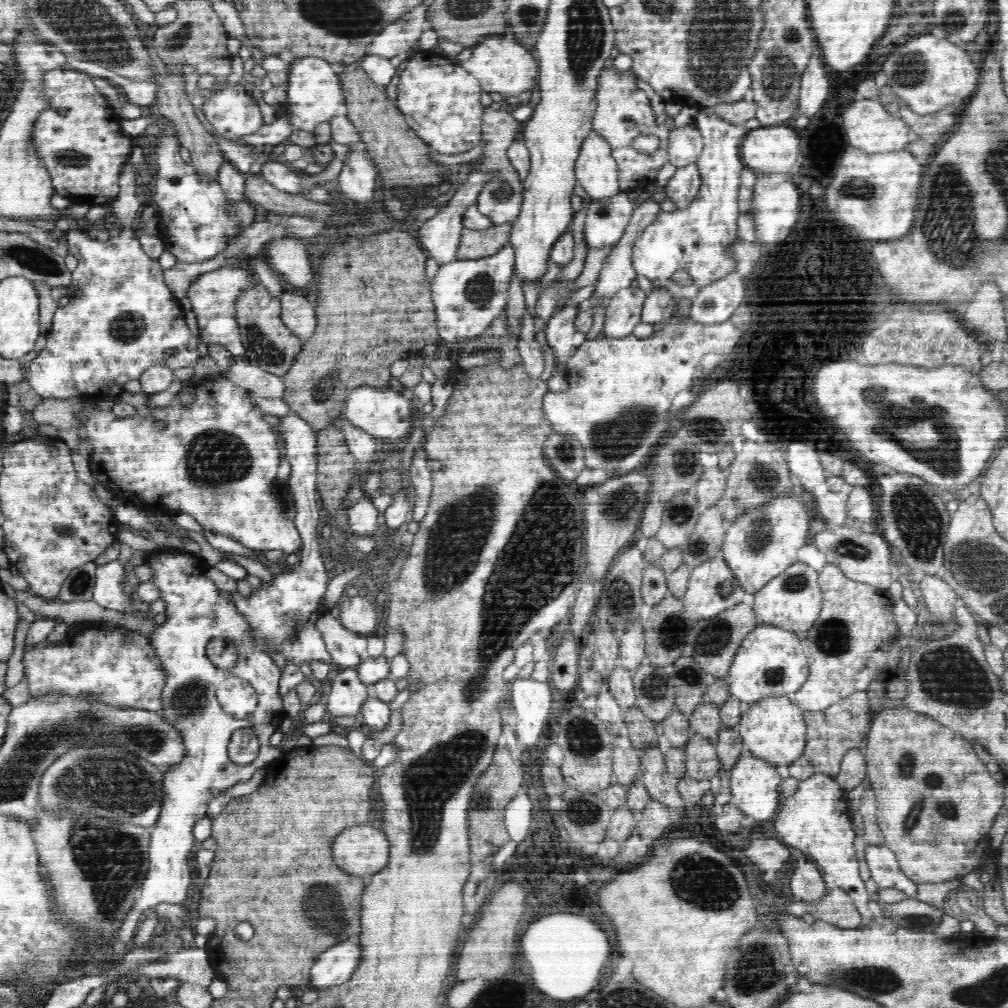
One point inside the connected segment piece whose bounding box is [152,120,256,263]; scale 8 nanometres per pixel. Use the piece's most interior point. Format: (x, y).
(197, 220)

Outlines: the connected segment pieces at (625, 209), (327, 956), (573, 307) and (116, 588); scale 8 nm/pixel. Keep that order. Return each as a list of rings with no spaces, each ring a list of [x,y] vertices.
[[[624,190],[604,200],[591,200],[584,229],[587,248],[600,250],[618,242],[636,207]]]
[[[352,936],[346,942],[336,944],[326,952],[322,952],[320,960],[316,960],[316,968],[311,968],[312,980],[308,983],[318,992],[322,988],[328,989],[330,986],[342,984],[352,976],[358,964],[360,964],[360,944],[358,936]]]
[[[566,304],[549,318],[543,336],[558,361],[566,361],[584,342],[586,334],[576,331],[575,318],[579,314],[577,304]]]
[[[118,560],[97,566],[94,602],[108,610],[134,610],[131,603],[134,596],[123,591],[124,571]]]

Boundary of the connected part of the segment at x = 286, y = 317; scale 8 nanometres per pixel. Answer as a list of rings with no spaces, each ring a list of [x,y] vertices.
[[[282,293],[280,298],[282,304],[283,323],[292,330],[302,345],[310,340],[317,326],[316,310],[304,296]]]

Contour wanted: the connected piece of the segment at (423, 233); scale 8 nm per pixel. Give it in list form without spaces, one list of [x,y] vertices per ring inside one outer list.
[[[474,169],[468,174],[468,178],[466,178],[466,181],[463,182],[460,188],[456,189],[456,193],[446,206],[440,208],[440,212],[435,216],[427,219],[423,226],[418,229],[418,232],[415,233],[420,236],[420,244],[424,245],[430,257],[438,261],[439,266],[444,266],[444,264],[456,260],[461,232],[465,227],[463,225],[463,214],[470,205],[476,204],[480,191],[482,191],[484,186],[488,184],[488,182],[491,182],[492,179],[494,179],[492,173]]]

